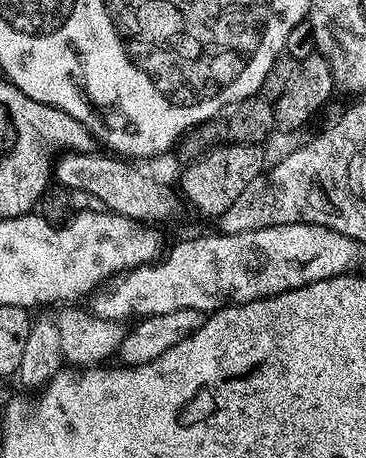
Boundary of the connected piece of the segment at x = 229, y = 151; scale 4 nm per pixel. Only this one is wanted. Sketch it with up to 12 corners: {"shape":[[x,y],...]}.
{"shape":[[221,144],[186,167],[180,195],[220,218],[267,164],[259,144]]}

